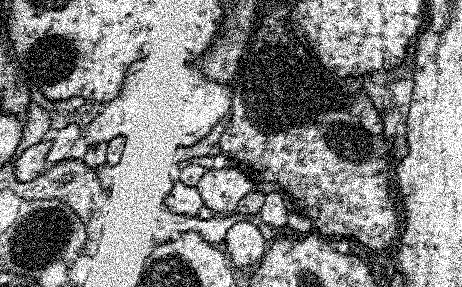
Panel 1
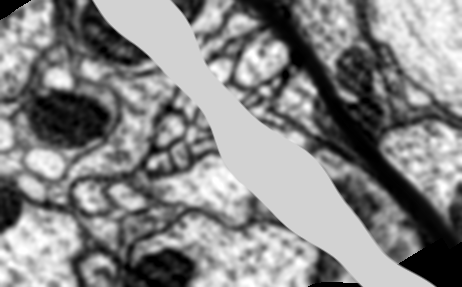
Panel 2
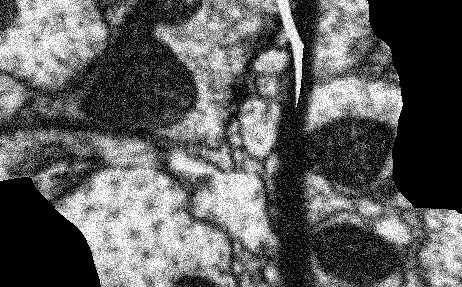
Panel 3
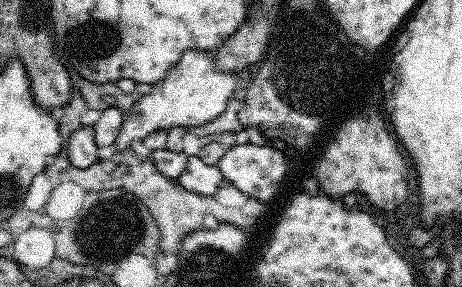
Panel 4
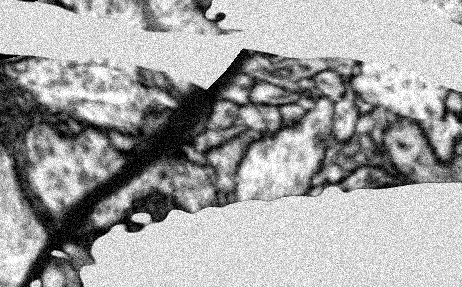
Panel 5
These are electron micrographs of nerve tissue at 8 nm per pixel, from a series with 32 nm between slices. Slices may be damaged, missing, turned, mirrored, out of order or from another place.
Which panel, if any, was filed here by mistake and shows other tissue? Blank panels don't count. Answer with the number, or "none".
none

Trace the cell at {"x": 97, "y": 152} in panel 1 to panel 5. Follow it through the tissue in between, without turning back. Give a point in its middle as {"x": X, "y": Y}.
{"x": 288, "y": 111}

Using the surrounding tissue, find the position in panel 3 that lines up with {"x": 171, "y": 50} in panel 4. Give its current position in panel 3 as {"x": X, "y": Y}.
{"x": 194, "y": 229}

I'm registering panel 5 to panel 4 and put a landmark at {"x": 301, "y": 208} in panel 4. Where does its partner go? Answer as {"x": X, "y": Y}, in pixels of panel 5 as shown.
{"x": 121, "y": 118}

